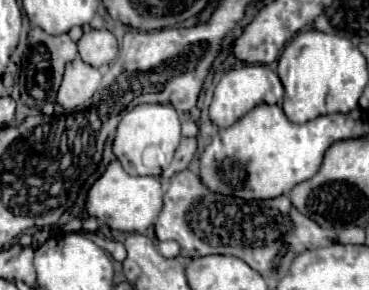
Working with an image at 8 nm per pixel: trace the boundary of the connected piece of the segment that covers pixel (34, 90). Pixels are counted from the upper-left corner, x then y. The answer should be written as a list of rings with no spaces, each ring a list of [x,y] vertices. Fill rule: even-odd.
[[[33,27],[27,39],[29,39],[29,55],[23,59],[23,67],[19,73],[19,93],[21,101],[27,107],[43,107],[47,101],[55,101],[65,65],[77,57],[77,45],[69,39],[67,33],[49,35],[39,27]]]

